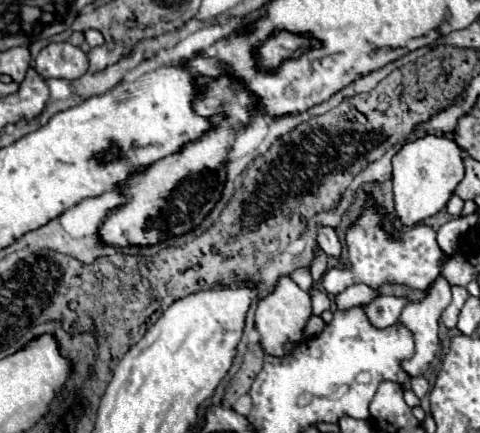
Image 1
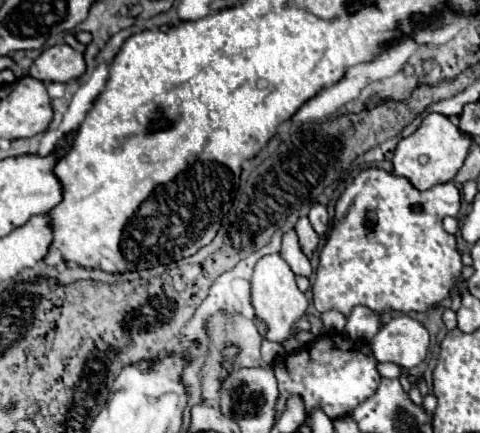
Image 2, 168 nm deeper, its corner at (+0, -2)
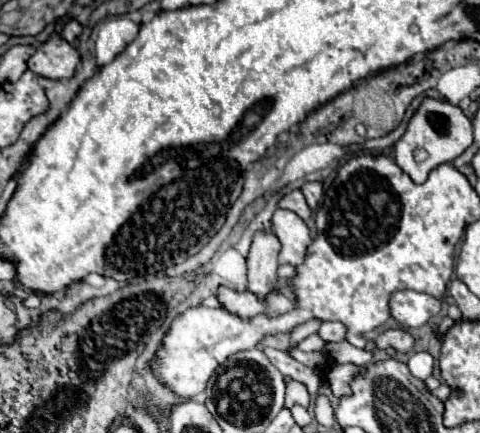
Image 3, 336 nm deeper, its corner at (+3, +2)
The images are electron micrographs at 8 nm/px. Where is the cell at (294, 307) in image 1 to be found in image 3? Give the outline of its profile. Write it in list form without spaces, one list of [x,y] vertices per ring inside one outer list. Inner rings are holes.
[[[271,230],[255,232],[247,256],[247,288],[259,298],[267,296],[271,290],[277,290],[277,254],[279,238]]]

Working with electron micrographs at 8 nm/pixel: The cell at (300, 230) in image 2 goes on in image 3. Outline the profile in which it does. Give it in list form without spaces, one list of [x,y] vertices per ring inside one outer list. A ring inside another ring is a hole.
[[[293,190],[293,192],[285,194],[285,196],[279,200],[277,206],[279,206],[279,208],[287,208],[287,210],[299,214],[303,220],[309,220],[309,218],[311,218],[311,208],[307,206],[305,196],[303,196],[301,190]]]

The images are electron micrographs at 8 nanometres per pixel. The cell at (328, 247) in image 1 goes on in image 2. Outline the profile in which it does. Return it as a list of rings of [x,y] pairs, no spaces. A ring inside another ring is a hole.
[[[314,204],[312,210],[310,210],[310,214],[308,214],[308,218],[310,218],[310,224],[312,224],[312,228],[314,228],[314,232],[316,232],[318,236],[324,236],[324,234],[328,232],[328,228],[330,228],[330,218],[328,218],[326,206]]]

